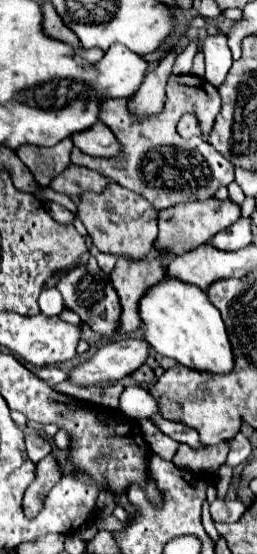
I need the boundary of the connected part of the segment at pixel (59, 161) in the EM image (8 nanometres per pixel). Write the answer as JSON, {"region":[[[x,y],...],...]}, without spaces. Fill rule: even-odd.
{"region":[[[69,138],[57,142],[51,148],[23,144],[17,148],[17,156],[33,172],[35,180],[41,186],[47,186],[49,180],[53,180],[53,176],[57,176],[69,164],[71,148],[73,148],[73,142]]]}

